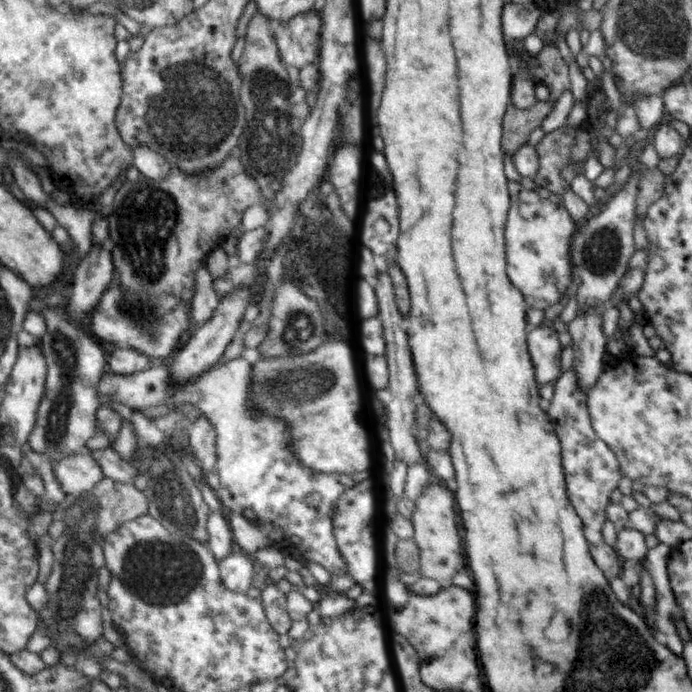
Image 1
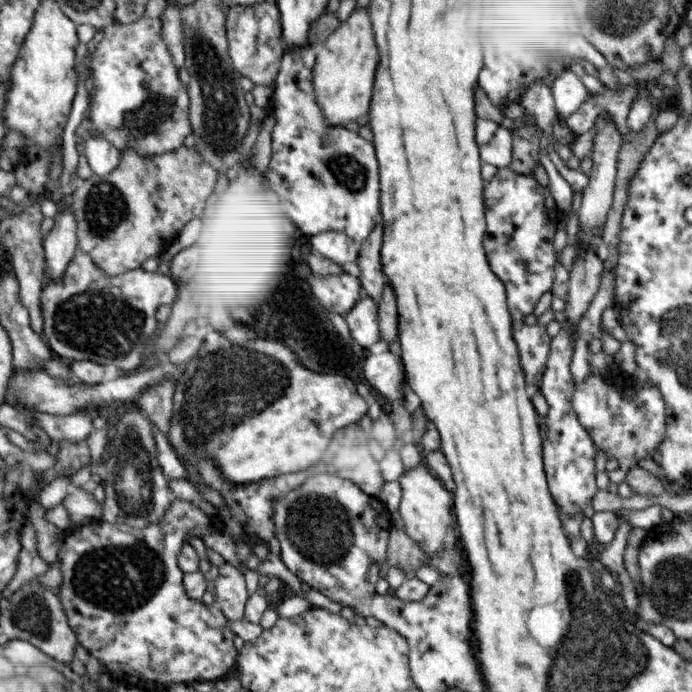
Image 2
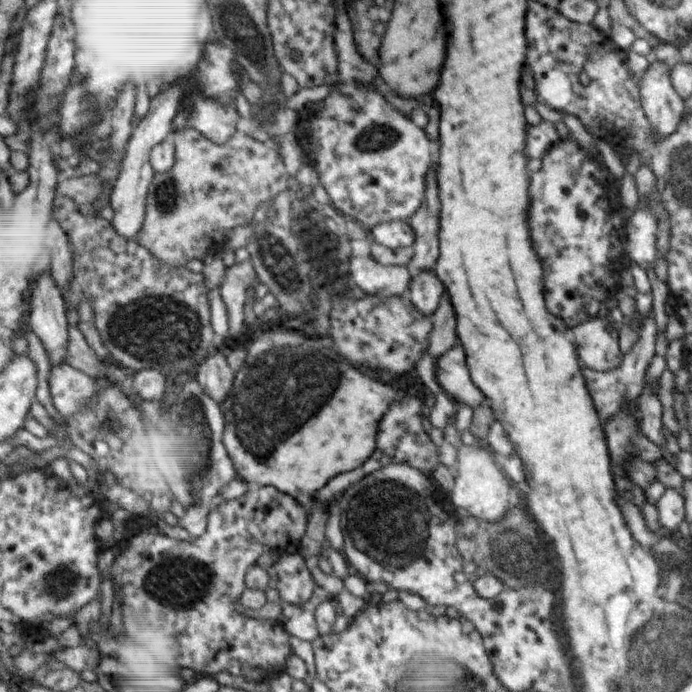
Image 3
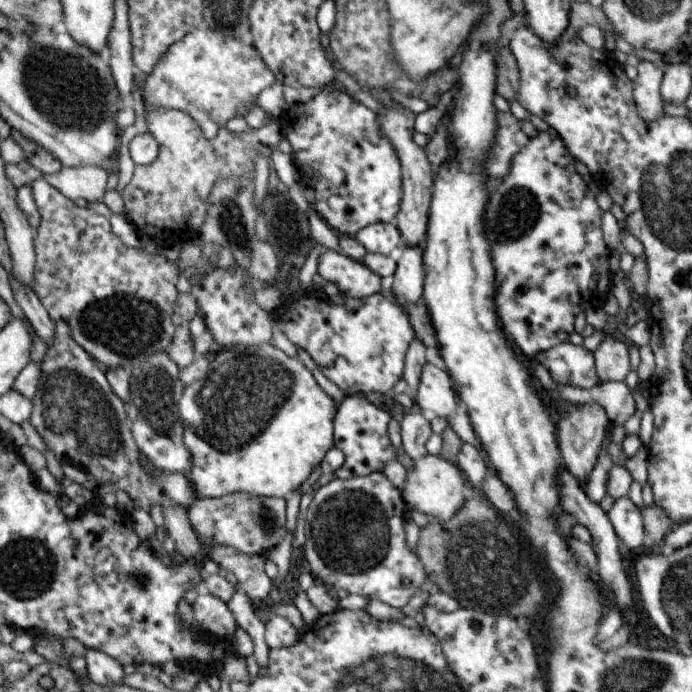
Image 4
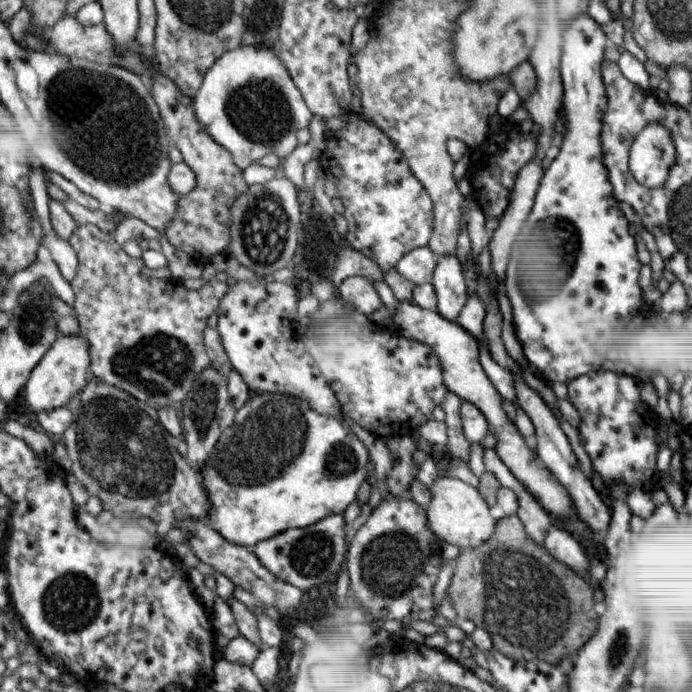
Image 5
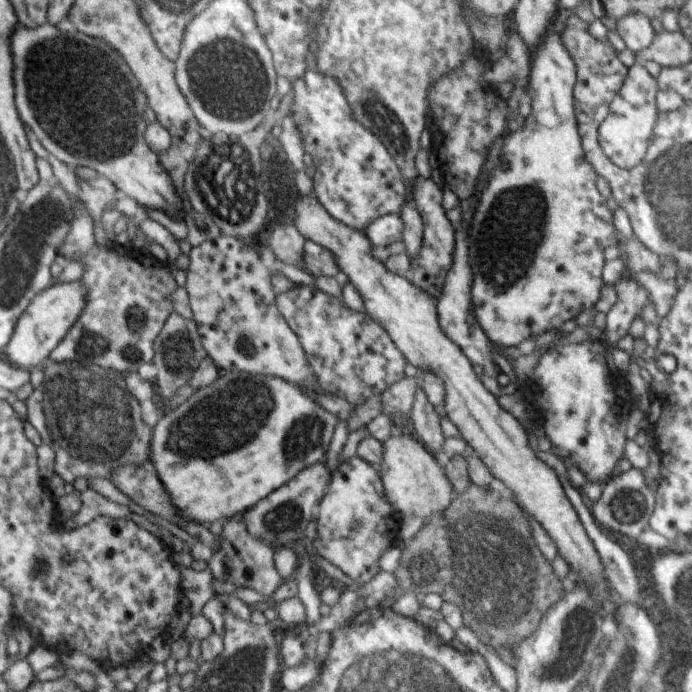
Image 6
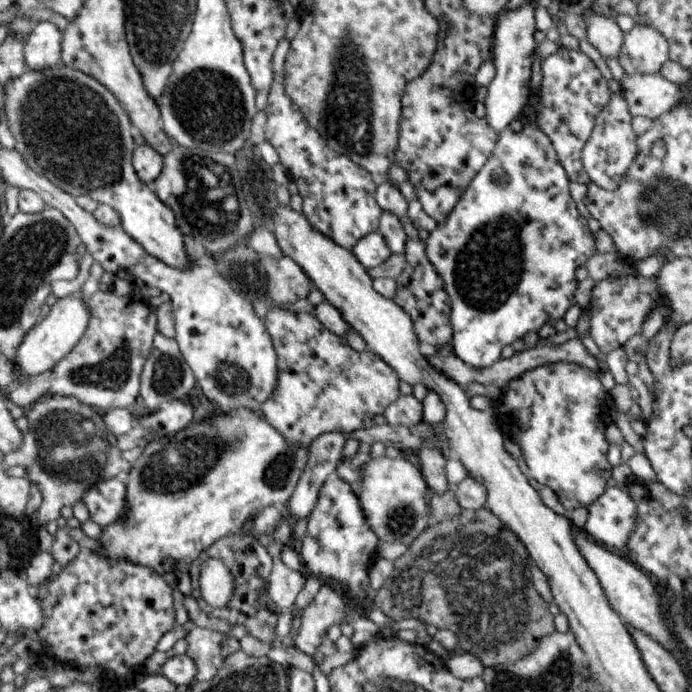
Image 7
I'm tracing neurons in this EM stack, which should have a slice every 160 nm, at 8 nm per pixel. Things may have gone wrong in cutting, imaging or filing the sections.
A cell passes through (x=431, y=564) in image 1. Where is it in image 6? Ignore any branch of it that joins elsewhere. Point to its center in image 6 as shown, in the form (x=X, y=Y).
(x=414, y=485)

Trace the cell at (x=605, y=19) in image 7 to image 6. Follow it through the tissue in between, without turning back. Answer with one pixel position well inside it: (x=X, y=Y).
(x=636, y=30)

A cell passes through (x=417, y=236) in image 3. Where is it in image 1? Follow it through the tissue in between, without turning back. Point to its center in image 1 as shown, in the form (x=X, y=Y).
(x=400, y=422)

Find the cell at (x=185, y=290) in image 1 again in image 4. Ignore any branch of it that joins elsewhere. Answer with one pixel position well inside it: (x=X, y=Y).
(x=168, y=201)

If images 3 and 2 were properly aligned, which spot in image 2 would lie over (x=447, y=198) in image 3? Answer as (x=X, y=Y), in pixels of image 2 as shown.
(x=393, y=205)

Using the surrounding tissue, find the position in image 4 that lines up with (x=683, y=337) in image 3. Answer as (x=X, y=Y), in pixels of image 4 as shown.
(x=656, y=361)

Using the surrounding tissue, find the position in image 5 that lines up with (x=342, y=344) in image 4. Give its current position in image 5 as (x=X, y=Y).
(x=377, y=376)

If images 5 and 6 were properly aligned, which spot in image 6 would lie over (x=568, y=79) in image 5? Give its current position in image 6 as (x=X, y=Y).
(x=536, y=48)

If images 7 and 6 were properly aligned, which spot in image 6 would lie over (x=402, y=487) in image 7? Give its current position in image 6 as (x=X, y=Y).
(x=418, y=465)

